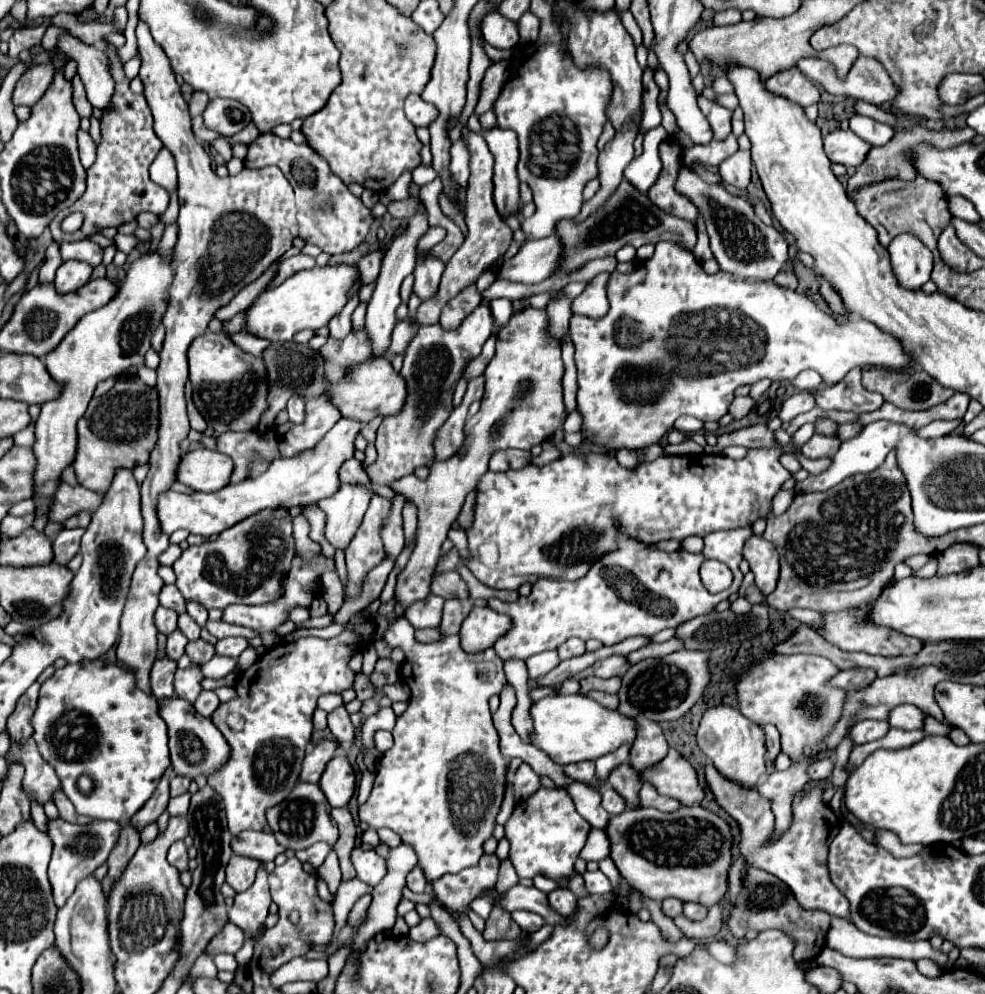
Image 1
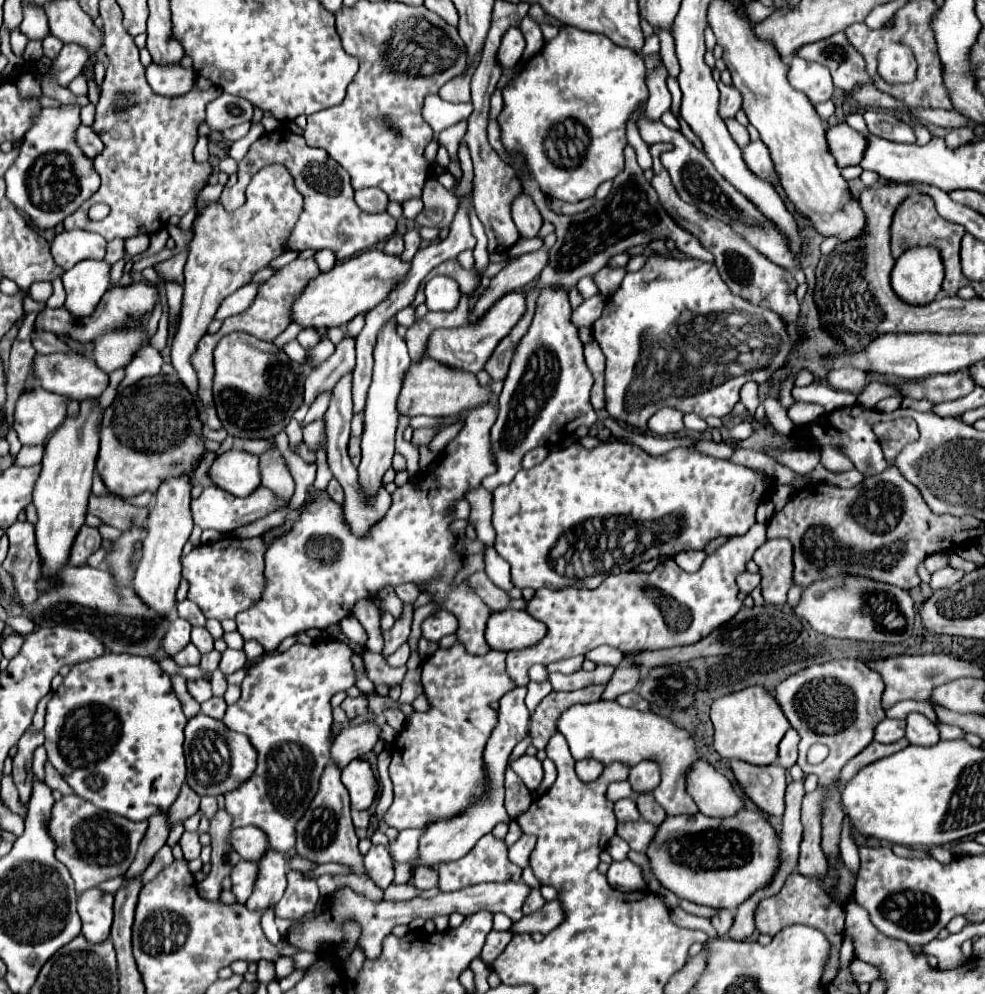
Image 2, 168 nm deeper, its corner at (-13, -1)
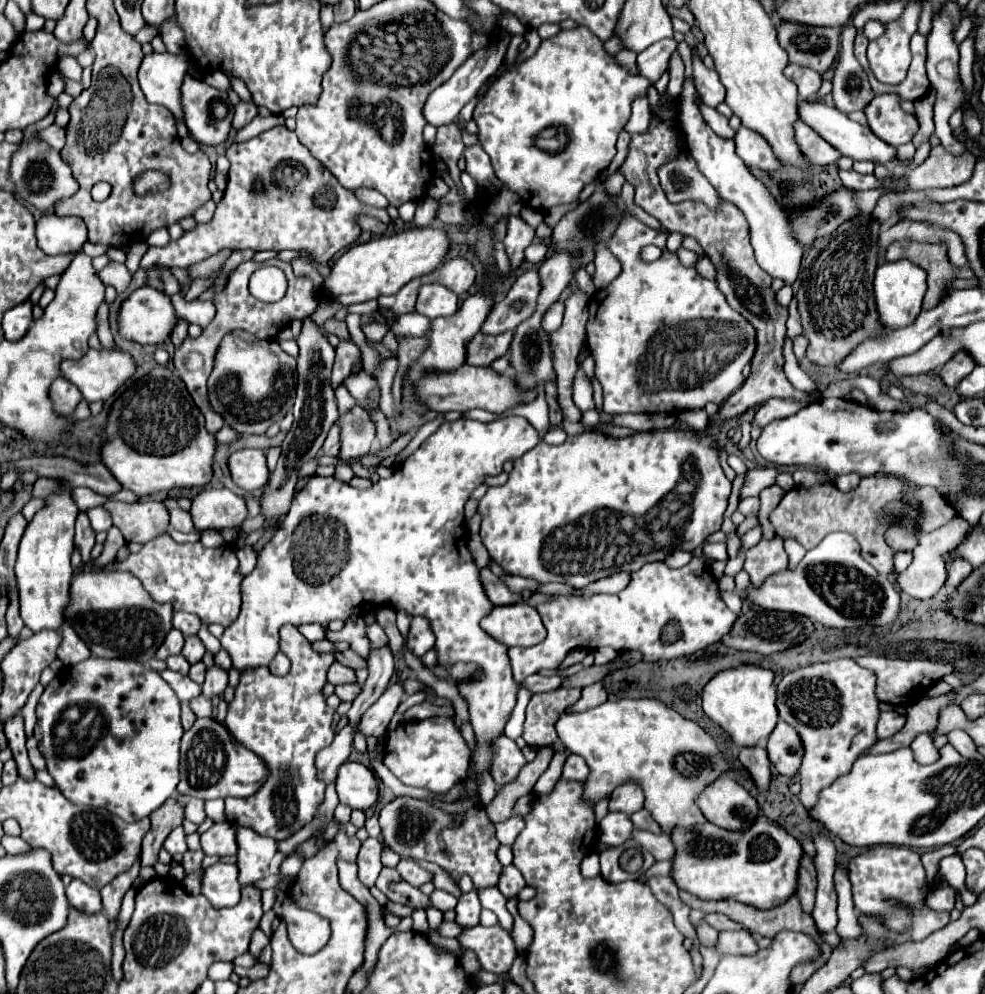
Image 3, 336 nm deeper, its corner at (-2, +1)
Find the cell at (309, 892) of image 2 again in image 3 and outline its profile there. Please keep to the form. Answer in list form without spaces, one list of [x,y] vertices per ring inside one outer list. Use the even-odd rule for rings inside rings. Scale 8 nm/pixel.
[[[280,894],[274,912],[278,918],[284,918],[289,939],[299,952],[314,954],[326,945],[330,938],[329,922],[316,913],[296,908],[286,894]]]

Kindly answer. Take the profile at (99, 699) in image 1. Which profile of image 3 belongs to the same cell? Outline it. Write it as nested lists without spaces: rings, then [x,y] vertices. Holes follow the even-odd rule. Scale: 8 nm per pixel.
[[[90,656],[84,662],[78,662],[70,668],[64,668],[56,674],[56,678],[46,686],[38,708],[38,726],[40,726],[40,752],[46,760],[46,768],[50,772],[50,776],[56,782],[56,788],[68,798],[72,800],[72,804],[82,804],[82,806],[94,806],[94,808],[106,808],[108,812],[120,816],[122,820],[140,820],[150,816],[156,808],[160,808],[168,798],[172,798],[176,794],[176,786],[180,782],[180,738],[184,734],[182,724],[180,724],[180,700],[178,696],[172,692],[172,688],[168,688],[168,684],[164,684],[162,676],[150,668],[146,668],[144,664],[140,664],[138,660],[108,660],[108,658],[98,658],[98,656]],[[68,710],[78,710],[80,718],[78,720],[68,720],[66,714]],[[92,714],[90,722],[84,720],[84,716]]]

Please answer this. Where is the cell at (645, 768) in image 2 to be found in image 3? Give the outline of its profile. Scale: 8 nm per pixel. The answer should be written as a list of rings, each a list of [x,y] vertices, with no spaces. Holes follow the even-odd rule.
[[[622,784],[612,792],[608,802],[610,812],[622,812],[626,816],[632,816],[642,808],[644,808],[644,794],[636,784]]]

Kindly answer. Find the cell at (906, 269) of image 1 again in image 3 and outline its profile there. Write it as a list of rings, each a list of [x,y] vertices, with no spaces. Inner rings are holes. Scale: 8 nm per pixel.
[[[910,260],[882,264],[876,270],[876,278],[874,278],[874,300],[878,310],[878,322],[886,330],[898,330],[910,326],[920,314],[924,292],[926,292],[926,272],[920,266],[912,264]]]

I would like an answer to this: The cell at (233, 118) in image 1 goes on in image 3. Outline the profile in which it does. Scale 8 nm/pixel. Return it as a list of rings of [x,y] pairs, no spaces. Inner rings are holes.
[[[186,74],[184,84],[180,88],[180,104],[182,104],[182,110],[184,110],[184,122],[186,122],[188,130],[190,130],[190,136],[198,144],[218,146],[218,144],[222,144],[228,138],[228,134],[232,130],[234,106],[232,106],[232,102],[230,102],[226,92],[222,92],[218,88],[212,88],[206,82]]]

